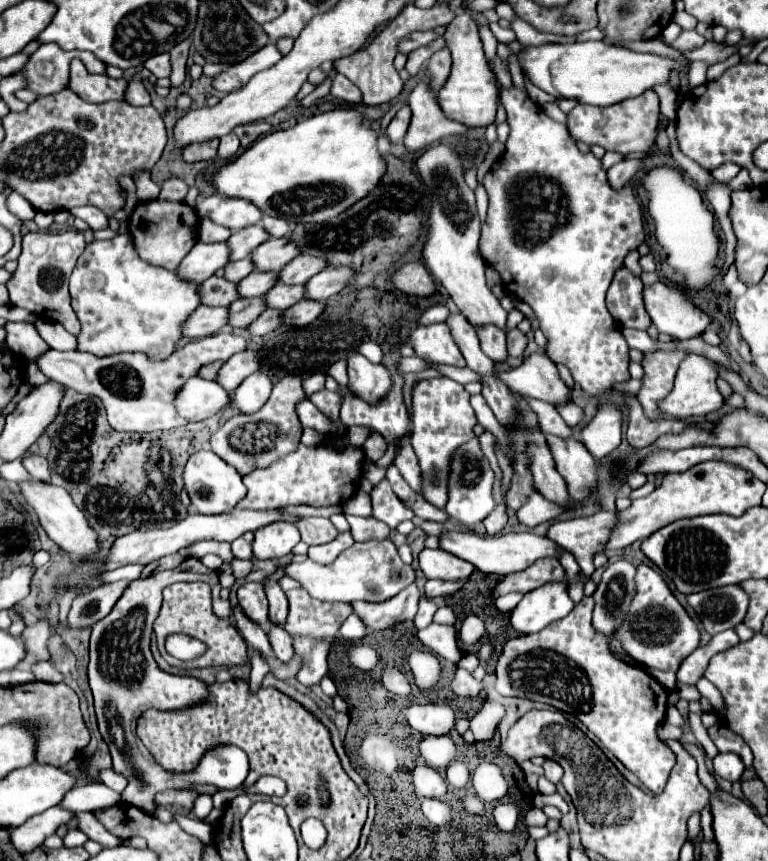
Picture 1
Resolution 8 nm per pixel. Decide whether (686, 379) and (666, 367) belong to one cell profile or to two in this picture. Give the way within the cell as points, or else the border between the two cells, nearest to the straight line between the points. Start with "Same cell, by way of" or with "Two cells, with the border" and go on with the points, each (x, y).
Two cells, with the border (666, 417), (665, 413), (659, 408), (659, 404), (672, 391), (678, 367), (689, 353)

